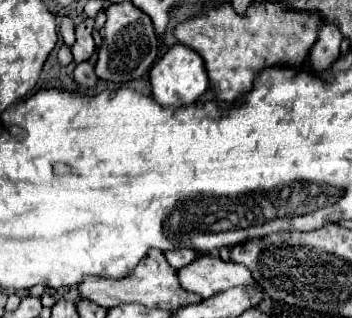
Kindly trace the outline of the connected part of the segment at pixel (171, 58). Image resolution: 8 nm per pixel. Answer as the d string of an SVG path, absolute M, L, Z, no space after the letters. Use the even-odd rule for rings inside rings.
M183 44L171 46L159 58L159 62L149 70L149 80L151 80L151 88L153 88L153 98L161 106L187 106L187 104L193 104L209 88L209 78L207 78L207 70L203 66L203 58L195 50L191 50L189 46L183 46Z

